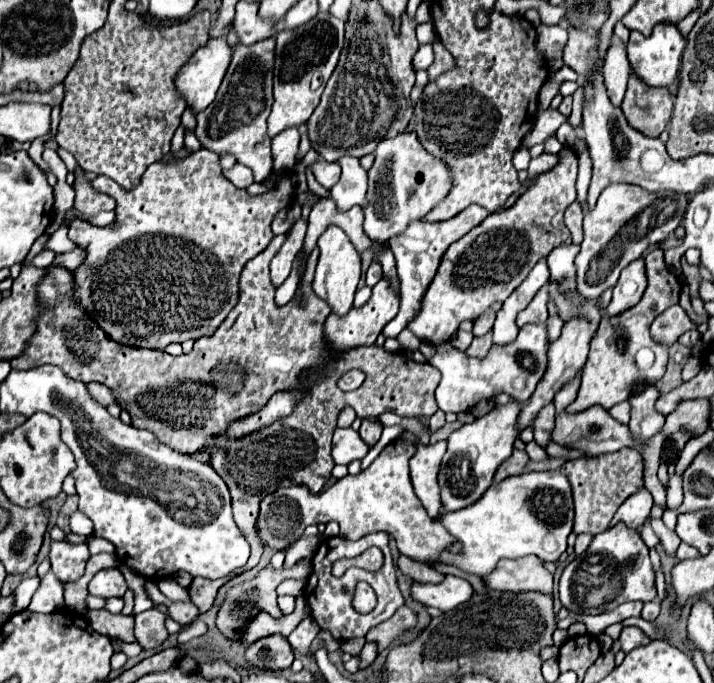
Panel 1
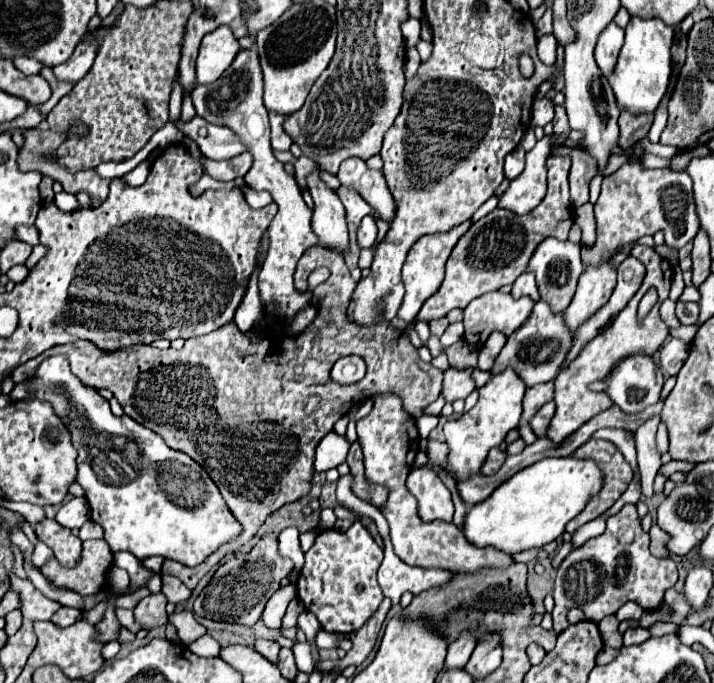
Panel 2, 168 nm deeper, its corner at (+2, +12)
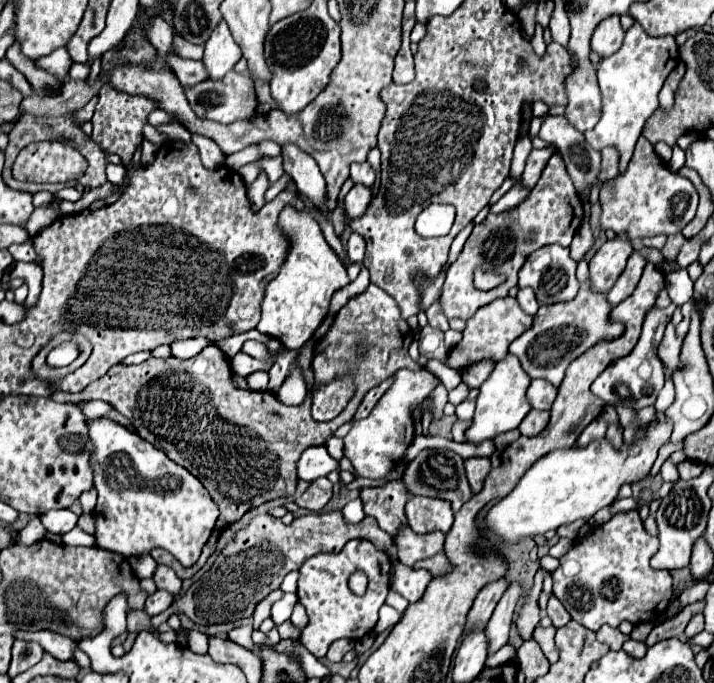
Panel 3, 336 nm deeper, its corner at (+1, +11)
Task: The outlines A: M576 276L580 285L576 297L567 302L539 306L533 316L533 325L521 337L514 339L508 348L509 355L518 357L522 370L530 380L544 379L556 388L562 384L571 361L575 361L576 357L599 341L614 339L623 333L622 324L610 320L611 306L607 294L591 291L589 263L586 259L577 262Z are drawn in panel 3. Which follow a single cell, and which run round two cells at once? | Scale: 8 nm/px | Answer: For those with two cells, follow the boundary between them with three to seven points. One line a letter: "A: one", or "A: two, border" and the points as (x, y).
A: one

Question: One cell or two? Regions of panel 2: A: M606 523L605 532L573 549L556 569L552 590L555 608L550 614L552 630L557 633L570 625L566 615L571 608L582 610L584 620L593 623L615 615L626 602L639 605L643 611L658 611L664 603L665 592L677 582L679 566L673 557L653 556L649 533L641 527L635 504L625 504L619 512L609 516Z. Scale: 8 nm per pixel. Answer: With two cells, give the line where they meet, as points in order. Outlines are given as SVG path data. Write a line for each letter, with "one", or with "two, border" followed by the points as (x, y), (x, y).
A: one

